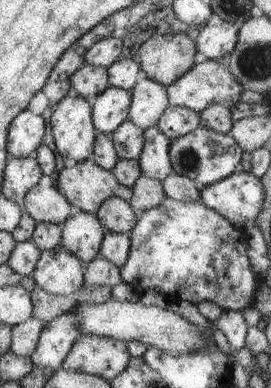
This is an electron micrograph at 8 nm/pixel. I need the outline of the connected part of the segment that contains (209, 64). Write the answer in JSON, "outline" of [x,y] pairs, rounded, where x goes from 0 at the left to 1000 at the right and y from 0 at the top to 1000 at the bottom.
{"outline":[[[760,155],[712,168],[683,193],[627,214],[613,229],[631,273],[686,276],[731,294],[779,268],[827,271],[838,281],[852,281],[882,265],[889,240],[904,235],[897,219],[860,198],[860,188],[815,155]]]}

